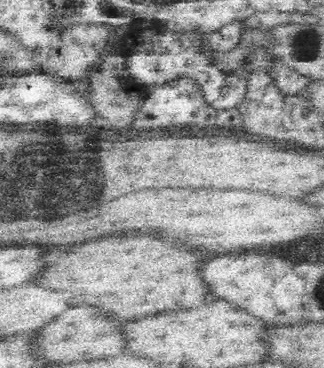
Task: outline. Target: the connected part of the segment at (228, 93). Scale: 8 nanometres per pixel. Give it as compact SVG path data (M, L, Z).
M233 20L225 26L221 26L215 32L198 34L200 30L170 30L158 23L149 23L141 30L133 30L129 36L125 36L123 42L123 56L127 62L127 70L132 79L140 85L164 85L166 82L179 78L191 78L197 81L204 94L207 103L217 110L225 110L238 107L247 94L247 84L237 80L221 80L219 71L209 64L209 57L201 53L201 44L204 44L202 52L227 52L233 50L239 43L242 34L246 31L243 20Z

